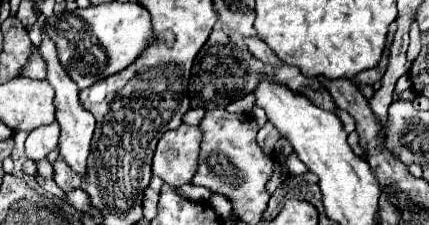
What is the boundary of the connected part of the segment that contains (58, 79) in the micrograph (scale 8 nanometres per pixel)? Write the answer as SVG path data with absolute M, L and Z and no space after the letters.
M42 32L42 46L40 46L42 58L48 66L48 82L52 84L52 88L56 90L56 120L60 122L62 134L60 134L60 156L72 166L74 172L78 172L80 176L86 174L86 158L90 154L90 140L96 128L96 120L92 116L92 112L84 110L82 102L78 100L78 86L68 78L68 74L64 72L64 68L60 66L58 58L56 58L56 46L52 44L52 40Z

